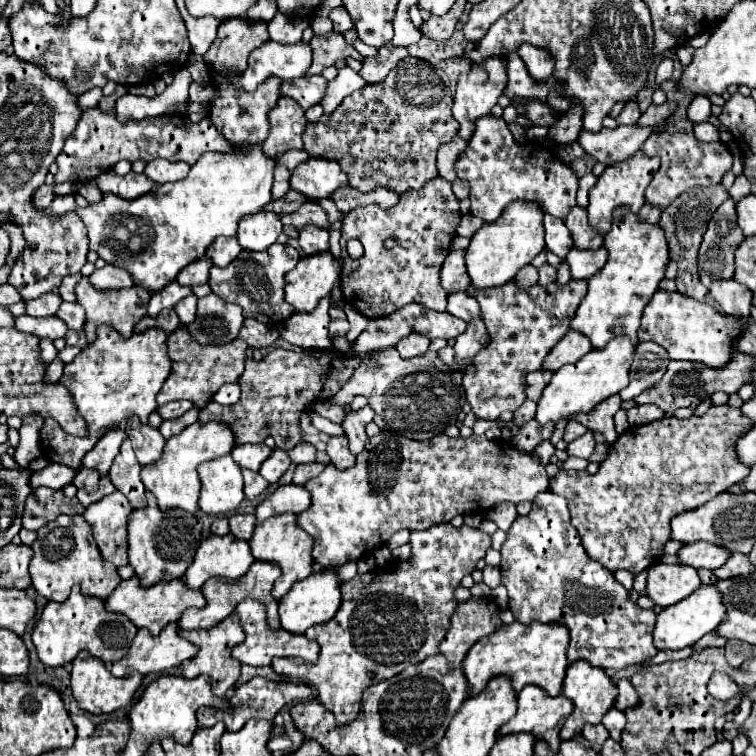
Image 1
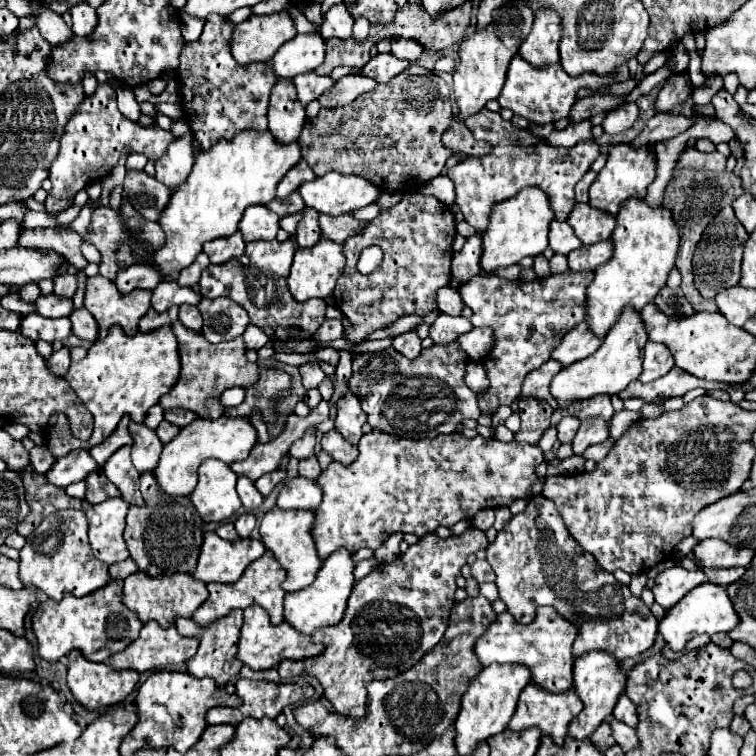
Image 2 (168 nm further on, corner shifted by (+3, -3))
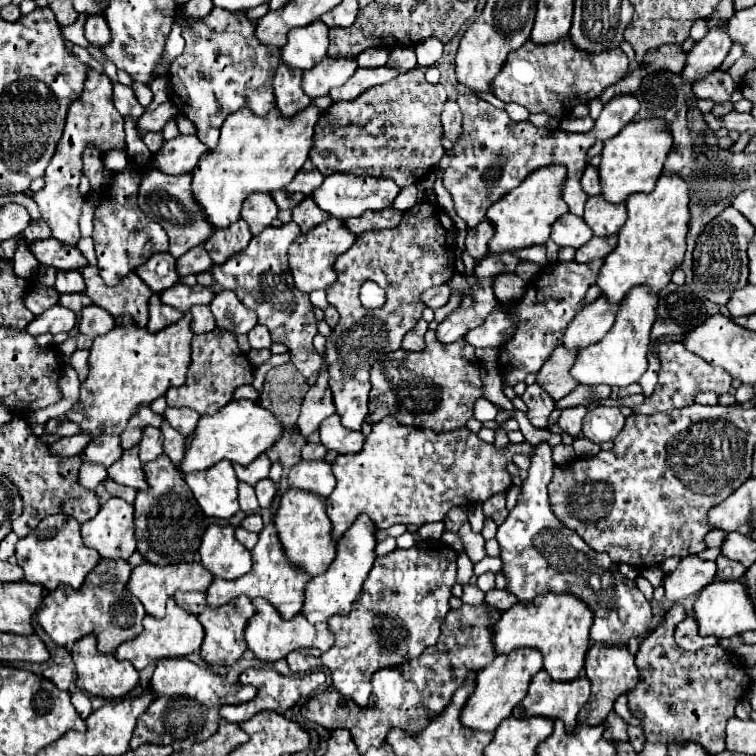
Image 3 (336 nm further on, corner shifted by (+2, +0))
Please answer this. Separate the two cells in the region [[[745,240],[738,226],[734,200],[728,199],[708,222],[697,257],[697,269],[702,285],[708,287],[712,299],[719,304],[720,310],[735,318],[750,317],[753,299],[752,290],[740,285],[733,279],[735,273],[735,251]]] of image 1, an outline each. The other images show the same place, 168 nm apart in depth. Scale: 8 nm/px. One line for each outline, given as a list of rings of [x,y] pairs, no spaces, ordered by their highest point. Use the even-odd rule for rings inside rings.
[[[728,199],[708,222],[697,257],[697,269],[702,285],[710,289],[712,282],[733,279],[735,273],[735,251],[745,240],[743,232],[738,226],[737,212],[734,200]]]
[[[734,279],[719,280],[712,282],[709,291],[724,314],[735,318],[750,317],[753,293],[746,285]]]

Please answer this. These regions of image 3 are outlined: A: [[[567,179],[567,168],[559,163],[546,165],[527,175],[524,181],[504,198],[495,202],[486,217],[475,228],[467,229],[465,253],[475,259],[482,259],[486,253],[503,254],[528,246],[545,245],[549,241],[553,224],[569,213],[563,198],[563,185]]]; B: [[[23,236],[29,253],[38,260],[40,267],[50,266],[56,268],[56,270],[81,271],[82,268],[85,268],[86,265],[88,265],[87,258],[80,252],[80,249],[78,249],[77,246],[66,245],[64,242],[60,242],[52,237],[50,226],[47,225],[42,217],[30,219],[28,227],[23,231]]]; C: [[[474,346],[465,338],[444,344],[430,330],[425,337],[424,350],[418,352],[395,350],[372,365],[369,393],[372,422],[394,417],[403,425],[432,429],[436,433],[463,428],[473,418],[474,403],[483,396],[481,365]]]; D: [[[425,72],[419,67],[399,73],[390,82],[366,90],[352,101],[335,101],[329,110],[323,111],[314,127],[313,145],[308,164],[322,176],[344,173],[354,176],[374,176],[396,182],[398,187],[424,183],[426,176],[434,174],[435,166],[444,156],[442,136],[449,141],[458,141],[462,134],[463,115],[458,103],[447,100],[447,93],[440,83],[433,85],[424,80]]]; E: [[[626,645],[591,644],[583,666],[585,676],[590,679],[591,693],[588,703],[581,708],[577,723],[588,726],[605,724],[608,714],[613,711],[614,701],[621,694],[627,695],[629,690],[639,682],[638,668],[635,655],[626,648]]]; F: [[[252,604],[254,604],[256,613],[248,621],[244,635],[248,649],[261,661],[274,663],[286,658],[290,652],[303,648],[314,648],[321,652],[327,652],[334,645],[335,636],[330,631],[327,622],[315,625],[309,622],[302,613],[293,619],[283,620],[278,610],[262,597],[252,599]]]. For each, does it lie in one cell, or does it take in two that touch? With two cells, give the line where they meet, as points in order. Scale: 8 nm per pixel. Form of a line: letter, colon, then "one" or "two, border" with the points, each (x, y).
A: two, border (486, 217), (494, 229), (494, 233), (488, 243), (489, 250)
B: two, border (51, 237), (33, 241), (27, 246)
C: one
D: two, border (447, 100), (440, 112), (443, 134)
E: one
F: one

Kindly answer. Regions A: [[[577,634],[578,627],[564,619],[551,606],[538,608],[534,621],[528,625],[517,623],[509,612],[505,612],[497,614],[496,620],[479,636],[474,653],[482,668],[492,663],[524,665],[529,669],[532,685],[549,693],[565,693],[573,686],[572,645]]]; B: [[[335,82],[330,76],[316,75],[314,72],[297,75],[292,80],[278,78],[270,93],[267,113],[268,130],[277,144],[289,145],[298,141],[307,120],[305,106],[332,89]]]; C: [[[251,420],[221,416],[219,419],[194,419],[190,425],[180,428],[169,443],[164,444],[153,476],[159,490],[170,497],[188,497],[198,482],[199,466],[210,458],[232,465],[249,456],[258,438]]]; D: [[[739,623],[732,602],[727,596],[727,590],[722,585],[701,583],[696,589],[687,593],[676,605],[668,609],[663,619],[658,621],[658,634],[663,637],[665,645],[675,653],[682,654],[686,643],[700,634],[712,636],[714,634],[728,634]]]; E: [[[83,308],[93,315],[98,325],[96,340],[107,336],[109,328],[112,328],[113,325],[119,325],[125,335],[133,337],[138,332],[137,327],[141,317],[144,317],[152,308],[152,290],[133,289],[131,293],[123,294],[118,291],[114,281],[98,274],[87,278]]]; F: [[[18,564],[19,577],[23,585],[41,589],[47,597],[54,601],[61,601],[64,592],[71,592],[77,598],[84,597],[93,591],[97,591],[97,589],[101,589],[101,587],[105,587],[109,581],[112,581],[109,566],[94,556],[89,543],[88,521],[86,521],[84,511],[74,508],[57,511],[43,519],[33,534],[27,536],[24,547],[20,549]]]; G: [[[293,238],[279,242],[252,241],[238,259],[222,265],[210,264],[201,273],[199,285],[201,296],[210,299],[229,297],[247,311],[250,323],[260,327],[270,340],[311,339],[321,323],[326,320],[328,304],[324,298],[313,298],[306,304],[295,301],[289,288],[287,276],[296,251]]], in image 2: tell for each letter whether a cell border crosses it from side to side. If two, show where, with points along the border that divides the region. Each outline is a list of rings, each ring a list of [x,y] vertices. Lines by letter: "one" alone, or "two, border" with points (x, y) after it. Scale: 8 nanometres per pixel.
A: one
B: two, border (292, 80), (295, 96), (304, 106)
C: one
D: one
E: one
F: one
G: one

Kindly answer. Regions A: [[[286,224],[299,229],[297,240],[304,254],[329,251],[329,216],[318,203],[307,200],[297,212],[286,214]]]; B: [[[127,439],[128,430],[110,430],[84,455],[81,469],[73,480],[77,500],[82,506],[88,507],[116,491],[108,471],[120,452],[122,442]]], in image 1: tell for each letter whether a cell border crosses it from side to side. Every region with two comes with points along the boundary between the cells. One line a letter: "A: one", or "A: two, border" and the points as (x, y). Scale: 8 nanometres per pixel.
A: two, border (299, 229), (306, 224), (313, 224), (328, 229)
B: two, border (81, 467), (98, 469), (102, 473), (107, 474)

